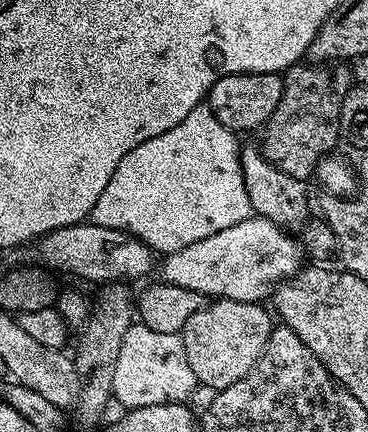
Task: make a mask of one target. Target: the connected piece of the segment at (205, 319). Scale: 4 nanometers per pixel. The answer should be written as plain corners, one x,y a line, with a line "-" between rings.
217,298
187,318
180,333
187,350
187,362
191,362
198,385
220,390
239,382
239,378
251,371
275,327
261,308
264,307
260,303

